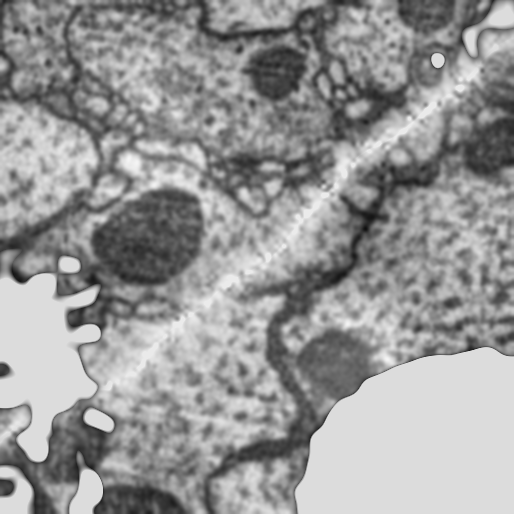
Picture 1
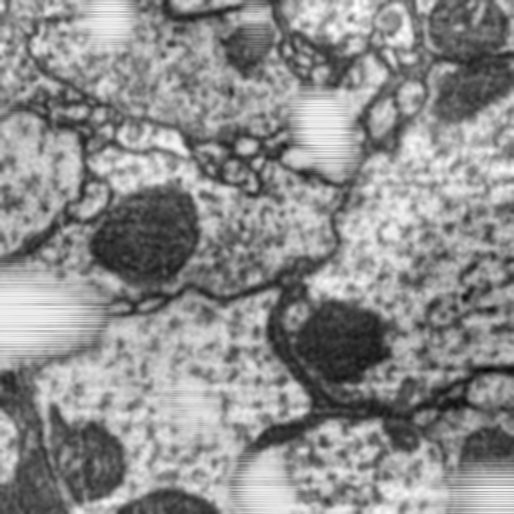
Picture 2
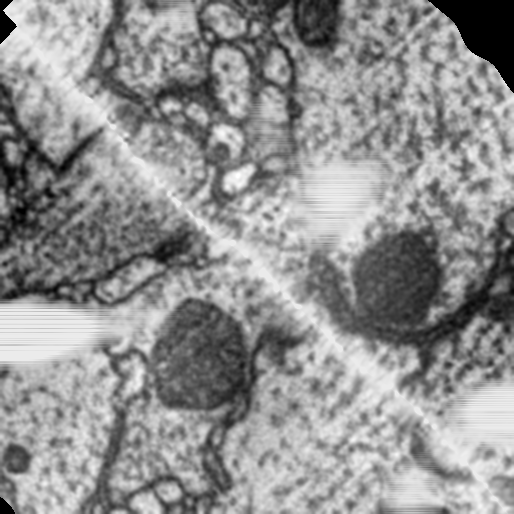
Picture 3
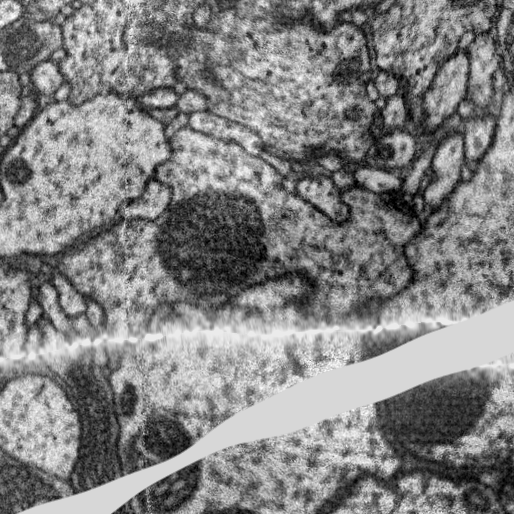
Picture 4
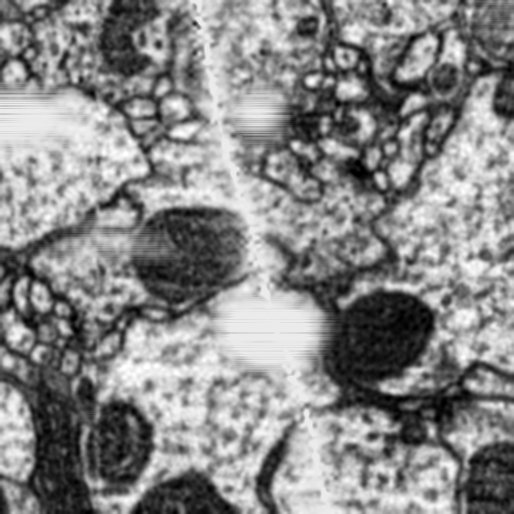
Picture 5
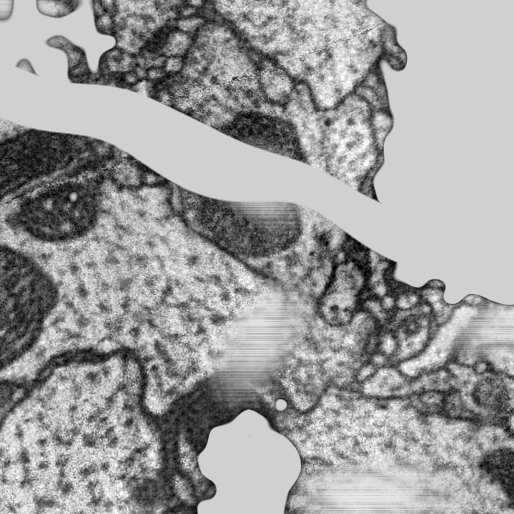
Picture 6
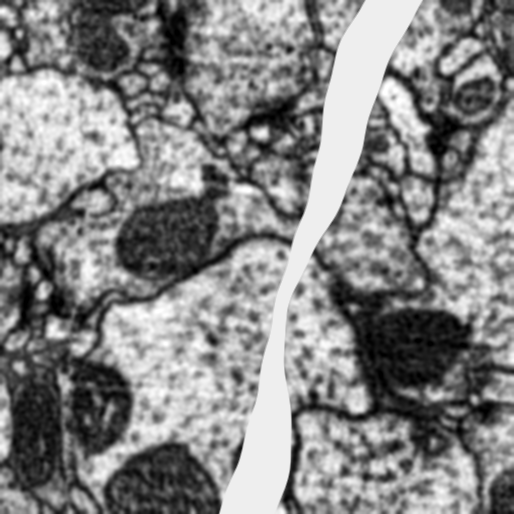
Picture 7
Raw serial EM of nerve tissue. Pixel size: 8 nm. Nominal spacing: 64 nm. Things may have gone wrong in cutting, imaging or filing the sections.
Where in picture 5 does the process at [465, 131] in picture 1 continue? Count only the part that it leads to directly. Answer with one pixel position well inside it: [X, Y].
[442, 121]

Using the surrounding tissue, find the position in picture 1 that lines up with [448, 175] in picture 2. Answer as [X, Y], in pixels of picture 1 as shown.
[477, 219]

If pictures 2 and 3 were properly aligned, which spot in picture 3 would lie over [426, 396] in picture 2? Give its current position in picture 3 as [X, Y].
[493, 268]

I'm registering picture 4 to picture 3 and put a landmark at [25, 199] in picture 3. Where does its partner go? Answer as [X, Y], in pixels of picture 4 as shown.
[217, 7]

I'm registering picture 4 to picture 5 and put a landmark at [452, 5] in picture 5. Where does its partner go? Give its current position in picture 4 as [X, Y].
[486, 15]

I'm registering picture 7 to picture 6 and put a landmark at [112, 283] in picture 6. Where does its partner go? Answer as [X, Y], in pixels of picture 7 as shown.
[186, 394]

